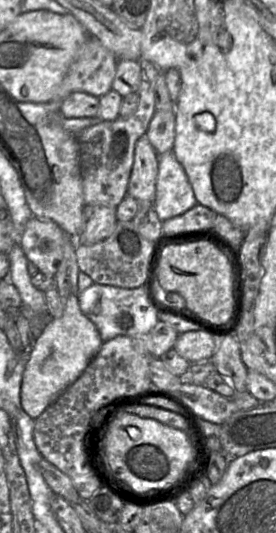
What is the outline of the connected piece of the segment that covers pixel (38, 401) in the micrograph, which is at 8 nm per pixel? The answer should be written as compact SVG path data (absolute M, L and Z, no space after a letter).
M64 233L63 258L54 276L55 287L63 303L63 314L53 318L35 340L22 376L21 405L34 420L82 375L103 343L97 327L79 307L80 270L75 249L76 240Z

